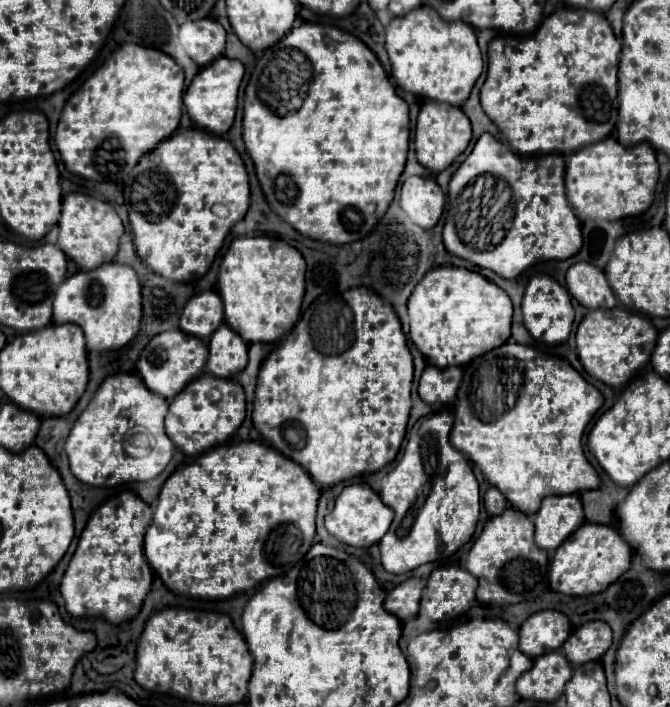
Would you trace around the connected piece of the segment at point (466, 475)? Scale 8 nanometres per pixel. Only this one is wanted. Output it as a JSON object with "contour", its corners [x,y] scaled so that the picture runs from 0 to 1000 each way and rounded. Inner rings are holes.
{"contour":[[[648,584],[636,591],[639,594],[633,593],[627,603],[630,615],[637,611],[651,615],[655,628],[654,659],[666,661],[661,669],[654,669],[648,676],[645,693],[642,693],[633,716],[627,719],[609,758],[600,764],[591,764],[585,769],[576,761],[567,764],[570,801],[585,812],[606,812],[636,795],[669,789],[672,784],[678,784],[690,769],[696,769],[704,761],[718,721],[718,702],[710,673],[691,642],[670,627],[678,597],[678,593],[672,591],[678,591],[676,586]]]}

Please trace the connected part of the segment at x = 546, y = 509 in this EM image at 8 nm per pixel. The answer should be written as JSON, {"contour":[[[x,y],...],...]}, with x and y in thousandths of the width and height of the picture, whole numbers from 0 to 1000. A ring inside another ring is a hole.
{"contour":[[[860,699],[815,702],[797,736],[797,765],[812,778],[833,775],[872,738],[869,710]]]}

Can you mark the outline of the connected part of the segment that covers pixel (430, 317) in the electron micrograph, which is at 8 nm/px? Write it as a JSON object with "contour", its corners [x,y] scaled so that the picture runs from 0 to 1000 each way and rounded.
{"contour":[[[654,376],[636,385],[609,424],[612,481],[654,521],[699,515],[734,492],[749,489],[763,475],[764,427],[761,419],[719,388]]]}

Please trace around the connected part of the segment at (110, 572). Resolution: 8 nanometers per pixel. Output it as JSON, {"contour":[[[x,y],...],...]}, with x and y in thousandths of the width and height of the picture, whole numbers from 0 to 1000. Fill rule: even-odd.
{"contour":[[[188,699],[182,713],[173,716],[155,713],[137,727],[90,826],[90,837],[99,849],[99,863],[107,871],[152,871],[167,883],[179,883],[185,877],[200,874],[209,866],[209,857],[227,829],[227,803],[221,801],[212,778],[215,755],[227,738],[227,727],[230,721],[203,699]]]}

